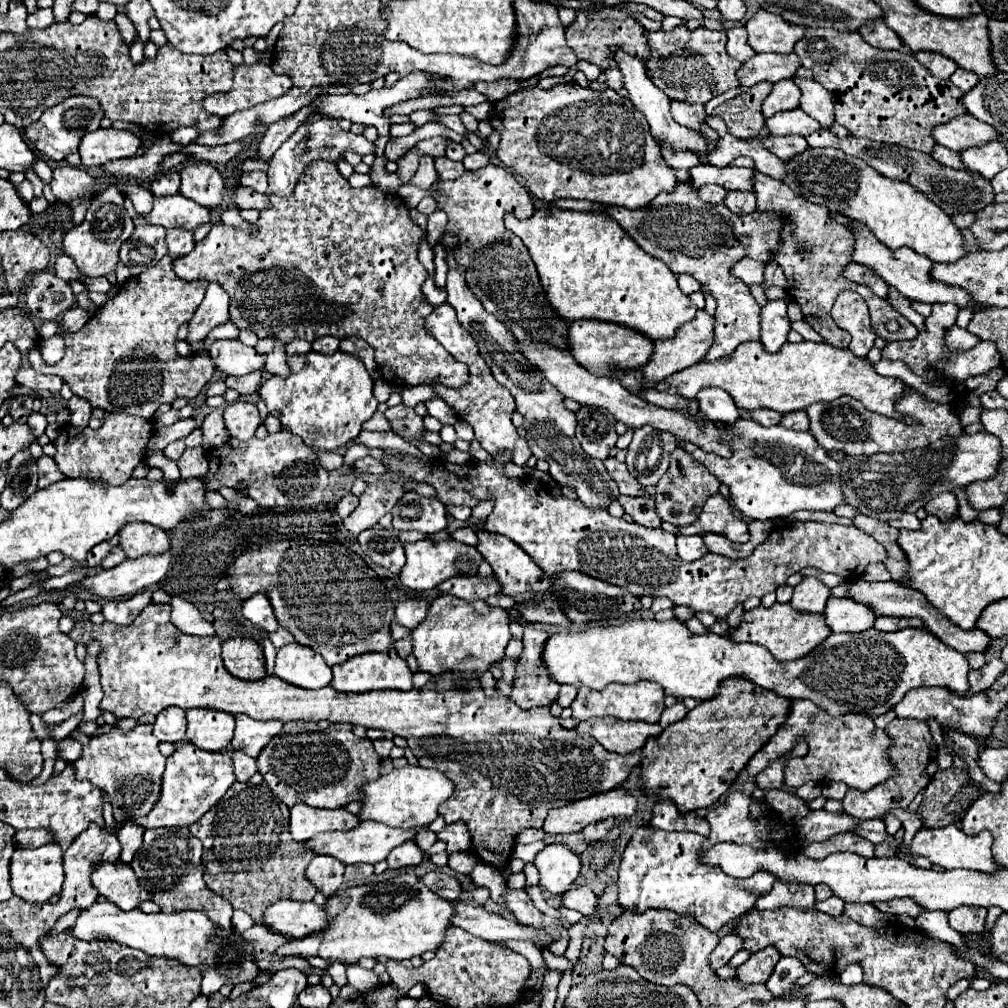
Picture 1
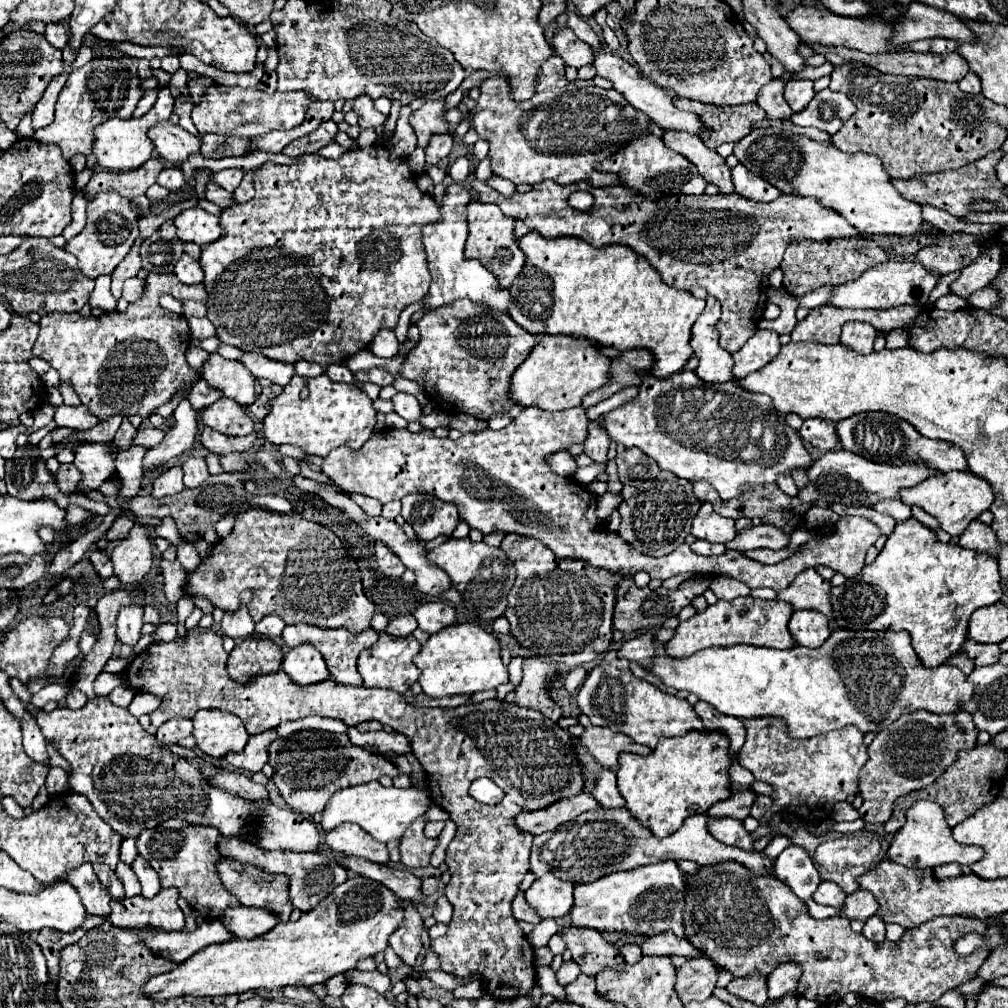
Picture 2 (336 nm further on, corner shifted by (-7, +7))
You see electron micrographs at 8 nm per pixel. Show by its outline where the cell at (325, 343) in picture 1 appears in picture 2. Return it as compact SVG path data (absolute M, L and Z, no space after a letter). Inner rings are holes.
M331 364L327 366L325 374L333 380L333 382L347 382L347 384L353 384L353 372L345 366L345 364Z

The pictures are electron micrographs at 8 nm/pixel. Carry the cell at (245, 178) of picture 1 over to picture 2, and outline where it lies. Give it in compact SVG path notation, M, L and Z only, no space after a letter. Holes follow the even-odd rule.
M229 168L229 170L221 170L215 174L215 184L219 184L221 188L235 192L235 188L241 184L243 178L243 170L239 168Z

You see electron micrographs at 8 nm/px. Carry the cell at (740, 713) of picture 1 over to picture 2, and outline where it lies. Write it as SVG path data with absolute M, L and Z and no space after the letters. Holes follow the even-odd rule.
M691 730L683 738L659 740L657 748L647 756L621 752L617 784L627 810L655 836L663 838L675 834L685 818L705 814L715 802L733 794L729 776L733 760L727 734L719 730Z

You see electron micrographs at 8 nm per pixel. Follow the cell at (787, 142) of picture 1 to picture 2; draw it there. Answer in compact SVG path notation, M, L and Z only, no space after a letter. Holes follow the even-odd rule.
M773 78L767 86L761 88L761 92L757 96L757 104L767 112L767 118L769 120L791 118L793 116L793 110L785 104L783 88L785 88L785 82Z

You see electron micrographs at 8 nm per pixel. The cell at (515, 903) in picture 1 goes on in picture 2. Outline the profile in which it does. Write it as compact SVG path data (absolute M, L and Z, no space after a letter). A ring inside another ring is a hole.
M565 926L559 930L559 934L563 936L573 960L581 964L583 974L595 976L599 970L607 966L617 966L623 958L613 944L603 940L601 932L597 930Z

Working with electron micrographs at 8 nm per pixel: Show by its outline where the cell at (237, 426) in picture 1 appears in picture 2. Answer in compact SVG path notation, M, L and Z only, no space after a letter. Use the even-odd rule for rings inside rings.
M219 398L211 406L203 408L201 420L205 426L209 426L221 434L229 434L229 436L251 434L255 428L255 424L247 416L245 408L239 406L233 398Z

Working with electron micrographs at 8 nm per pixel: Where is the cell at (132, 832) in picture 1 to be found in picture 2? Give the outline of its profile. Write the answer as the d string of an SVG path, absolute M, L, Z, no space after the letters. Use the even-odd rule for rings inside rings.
M137 856L135 862L131 864L131 870L137 874L137 878L139 878L139 882L141 882L141 888L143 888L141 894L143 894L145 898L153 898L153 896L161 890L161 886L159 886L159 876L157 876L157 872L147 864L145 858Z

